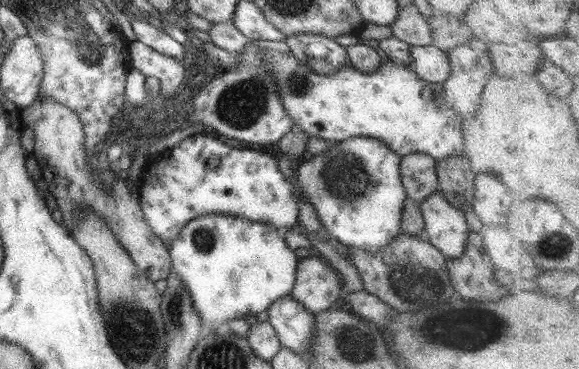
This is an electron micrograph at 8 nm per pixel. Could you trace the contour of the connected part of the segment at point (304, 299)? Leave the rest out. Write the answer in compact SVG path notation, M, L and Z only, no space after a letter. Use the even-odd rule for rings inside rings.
M312 254L309 257L299 258L297 260L297 268L295 271L295 284L294 287L291 289L289 295L292 299L294 299L294 301L301 303L307 312L321 312L327 310L330 305L334 305L336 301L340 301L338 295L340 295L341 287L342 278L337 273L337 271L332 268L329 264L318 260L317 255Z

